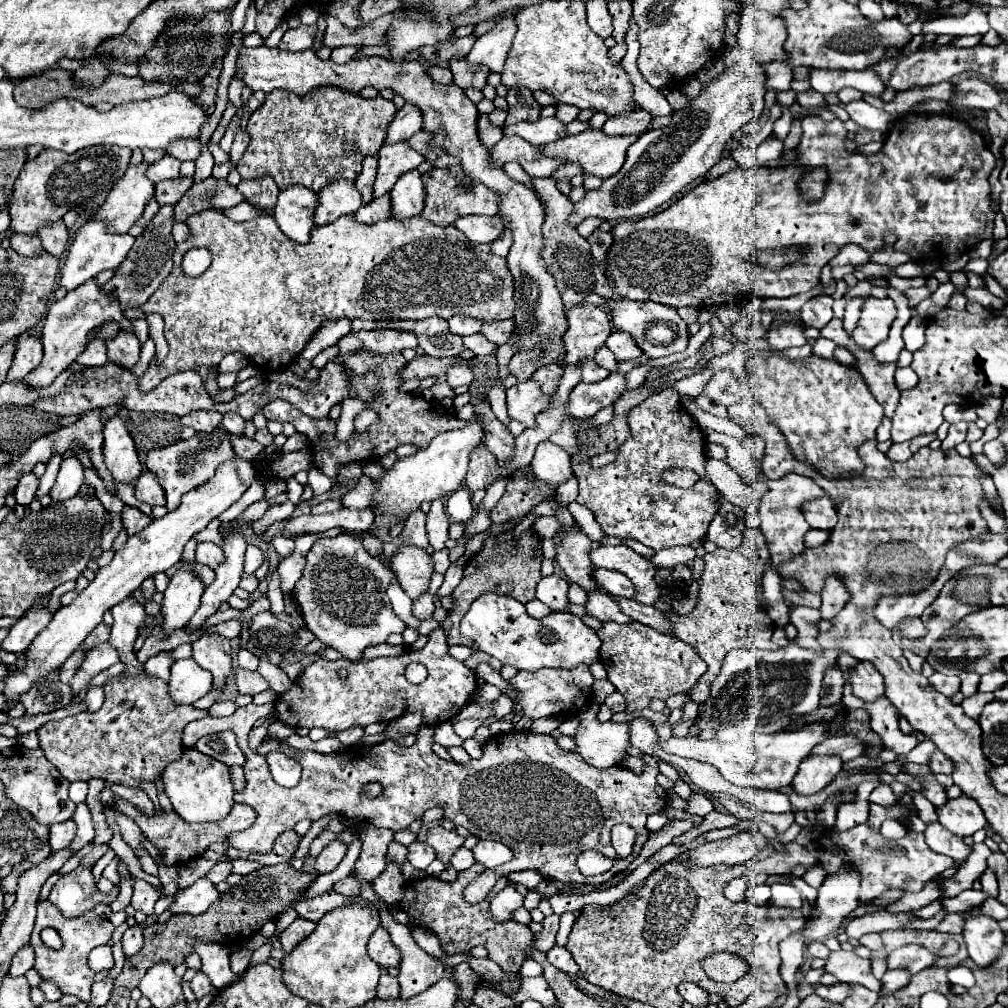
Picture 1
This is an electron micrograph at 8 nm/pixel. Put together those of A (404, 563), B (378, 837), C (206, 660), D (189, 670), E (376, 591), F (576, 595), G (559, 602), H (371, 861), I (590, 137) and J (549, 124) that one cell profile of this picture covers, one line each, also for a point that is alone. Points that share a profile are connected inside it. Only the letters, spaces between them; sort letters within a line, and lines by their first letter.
A
B H
C
D
E
F
G
I
J

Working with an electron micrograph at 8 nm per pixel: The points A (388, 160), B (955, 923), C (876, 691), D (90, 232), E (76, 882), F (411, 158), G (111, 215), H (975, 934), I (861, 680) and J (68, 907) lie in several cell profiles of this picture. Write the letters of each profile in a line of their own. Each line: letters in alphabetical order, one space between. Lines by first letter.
A F
B
C I
D
E J
G
H

